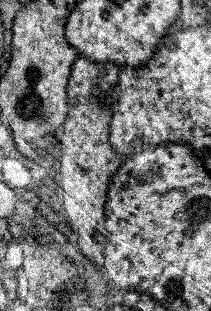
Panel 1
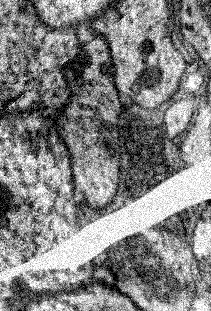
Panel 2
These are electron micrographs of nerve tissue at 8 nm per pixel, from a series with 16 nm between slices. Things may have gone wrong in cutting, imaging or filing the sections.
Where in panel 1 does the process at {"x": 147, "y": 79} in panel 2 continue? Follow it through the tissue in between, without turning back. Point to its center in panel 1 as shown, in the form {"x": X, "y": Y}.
{"x": 31, "y": 98}

